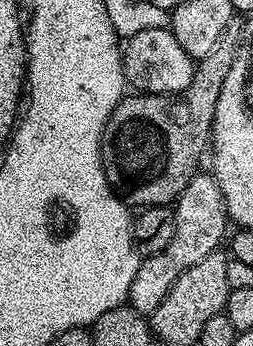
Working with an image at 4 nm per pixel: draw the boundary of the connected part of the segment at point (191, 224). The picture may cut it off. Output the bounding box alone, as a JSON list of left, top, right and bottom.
[128,171,227,314]

